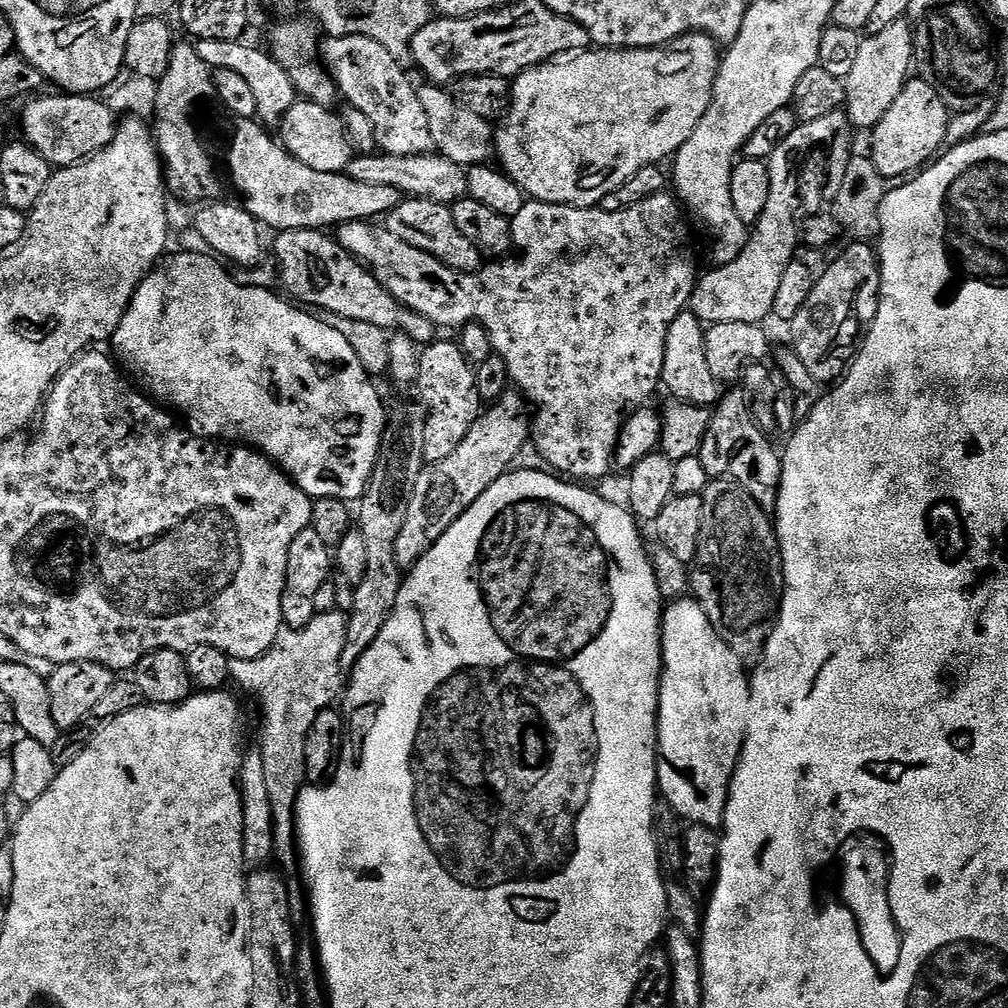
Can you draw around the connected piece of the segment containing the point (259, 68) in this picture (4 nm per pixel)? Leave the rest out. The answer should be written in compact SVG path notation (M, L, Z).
M196 40L195 46L198 58L202 58L202 62L206 62L209 68L234 70L246 78L254 98L258 98L256 120L259 123L265 126L279 125L293 104L297 103L298 93L290 82L290 74L265 49L264 53L260 48L251 48L244 40Z

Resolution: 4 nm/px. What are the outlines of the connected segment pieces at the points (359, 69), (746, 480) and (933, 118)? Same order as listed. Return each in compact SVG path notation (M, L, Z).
M328 36L319 45L318 52L328 73L336 81L336 87L342 93L343 99L356 110L362 110L366 118L370 118L370 126L374 126L377 149L386 156L427 156L436 147L430 134L430 121L422 110L420 93L417 85L412 85L410 77L404 73L405 65L381 46L374 38L365 36Z
M740 390L725 391L711 409L711 414L710 426L698 453L708 477L730 479L742 485L761 508L775 509L782 478L782 456L777 449L776 452L772 449L771 442L764 437L767 436L765 429L757 424L747 396Z
M909 79L902 94L898 94L897 100L894 101L894 106L886 110L882 122L878 122L876 127L871 129L870 159L875 164L876 171L885 178L911 177L921 171L944 148L950 109L944 105L944 99L936 92L935 83L925 80Z

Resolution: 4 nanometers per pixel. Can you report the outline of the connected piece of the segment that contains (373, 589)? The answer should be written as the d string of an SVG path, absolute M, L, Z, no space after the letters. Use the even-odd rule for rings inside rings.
M404 400L397 404L389 403L376 465L368 474L368 483L362 488L364 497L360 500L358 530L366 542L366 570L352 590L354 602L347 613L348 633L346 646L342 646L341 673L348 674L355 669L362 654L370 650L374 638L378 638L382 626L386 626L394 610L402 583L402 572L396 567L394 558L394 546L406 522L406 504L412 487L425 463L423 407L416 402L407 404Z

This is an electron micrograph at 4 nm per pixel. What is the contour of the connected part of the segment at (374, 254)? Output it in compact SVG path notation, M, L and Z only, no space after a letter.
M672 194L651 196L634 206L621 212L607 212L601 208L575 208L569 204L547 204L541 200L529 199L518 210L516 216L511 217L512 243L511 252L503 257L501 264L488 264L476 269L475 272L459 272L446 266L438 258L402 242L398 234L390 234L386 226L375 228L375 223L367 220L355 220L349 224L341 224L335 229L334 238L346 251L361 264L365 265L373 276L386 286L388 293L399 304L409 308L412 312L422 314L437 329L453 328L459 330L466 324L478 324L488 332L492 343L492 350L499 356L508 371L509 381L518 389L521 396L529 405L536 407L536 416L530 420L530 440L535 444L542 458L549 463L552 470L571 478L576 482L592 482L600 480L608 471L613 471L616 443L625 420L637 408L647 405L648 400L655 394L656 388L661 387L662 358L666 354L666 334L670 330L670 322L678 318L678 314L689 307L692 292L696 288L698 271L696 272L696 252L692 249L692 240L688 237L688 228L684 225L685 213Z

